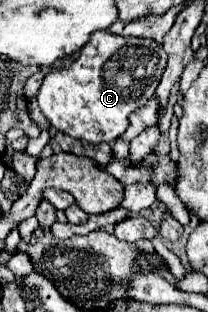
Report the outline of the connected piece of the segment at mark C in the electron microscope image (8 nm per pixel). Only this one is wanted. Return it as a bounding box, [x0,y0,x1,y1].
[38,30,166,144]

